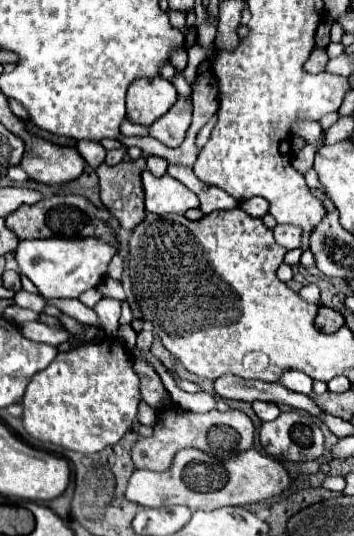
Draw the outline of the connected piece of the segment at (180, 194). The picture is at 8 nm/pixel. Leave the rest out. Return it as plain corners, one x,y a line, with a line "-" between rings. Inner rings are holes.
150,170
142,172
142,184
146,190
146,210
154,214
184,214
190,208
198,206
196,194
188,190
182,182
172,176
154,176

